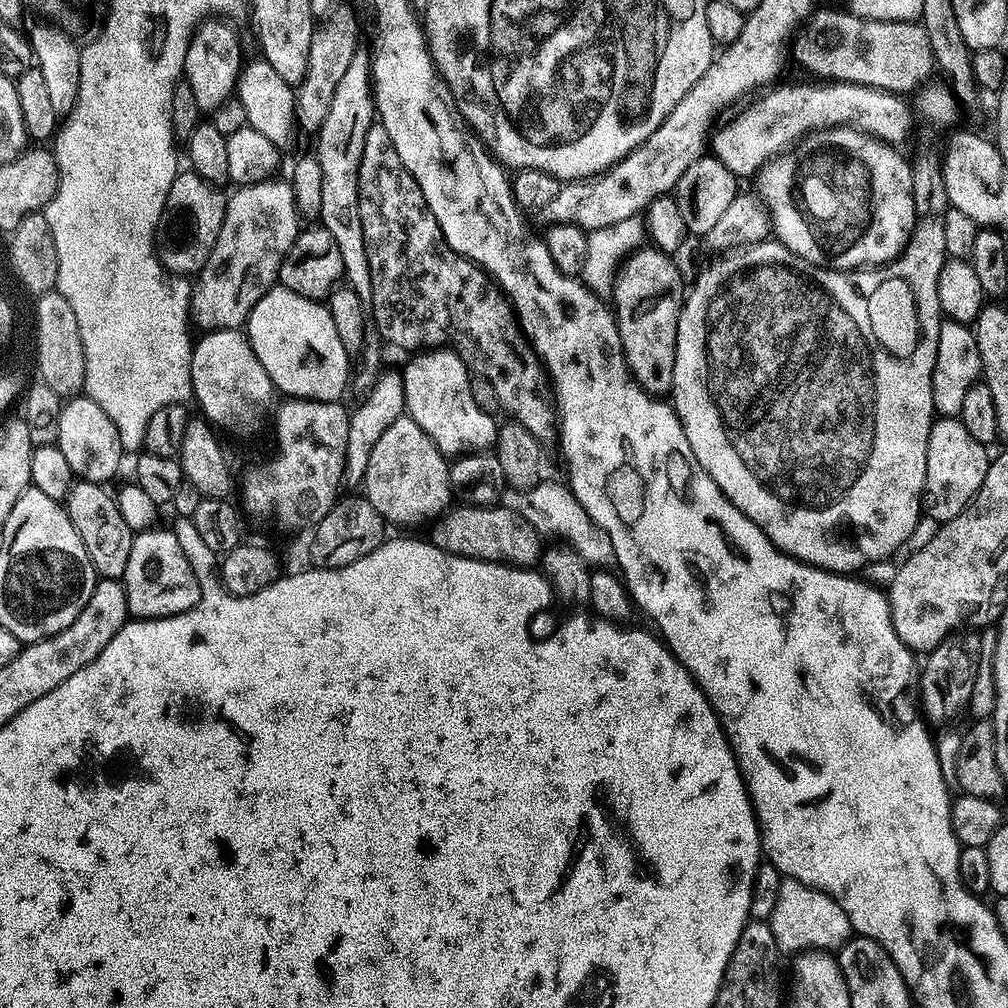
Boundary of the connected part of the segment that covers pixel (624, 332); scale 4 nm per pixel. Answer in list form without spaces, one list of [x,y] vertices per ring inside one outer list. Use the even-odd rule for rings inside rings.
[[[638,294],[638,300],[610,300],[628,369],[645,392],[668,394],[672,391],[678,318],[685,295]]]

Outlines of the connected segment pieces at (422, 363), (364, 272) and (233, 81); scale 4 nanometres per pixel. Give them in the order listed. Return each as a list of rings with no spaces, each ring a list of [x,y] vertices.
[[[424,350],[402,368],[404,378],[404,406],[407,415],[412,417],[418,426],[432,439],[434,446],[445,458],[466,456],[470,452],[483,452],[491,449],[496,443],[497,421],[492,421],[492,416],[476,401],[472,393],[473,377],[468,367],[462,362],[462,358],[451,350]]]
[[[354,66],[342,77],[338,90],[331,93],[328,113],[320,124],[320,137],[314,154],[322,166],[322,210],[319,223],[334,238],[342,254],[343,283],[348,286],[371,285],[370,262],[366,258],[366,242],[362,234],[362,218],[358,210],[358,174],[364,163],[366,130],[374,122],[376,105],[370,89],[367,67]]]
[[[208,18],[197,27],[192,36],[190,46],[186,50],[183,79],[188,81],[190,90],[194,90],[194,98],[198,102],[201,113],[211,114],[222,102],[226,102],[237,91],[240,79],[242,59],[240,60],[240,36],[227,24],[224,18]]]

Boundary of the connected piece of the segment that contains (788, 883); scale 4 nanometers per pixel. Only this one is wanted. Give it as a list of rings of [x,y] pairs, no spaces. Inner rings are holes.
[[[784,878],[779,882],[781,884],[776,888],[776,901],[772,904],[770,923],[774,942],[778,942],[781,953],[828,954],[843,948],[848,943],[853,935],[850,918],[846,918],[846,910],[842,910],[842,906],[838,906],[834,898],[830,898],[822,890],[814,890],[797,880]]]

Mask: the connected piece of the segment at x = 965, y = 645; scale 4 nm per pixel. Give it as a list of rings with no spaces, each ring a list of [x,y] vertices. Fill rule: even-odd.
[[[957,630],[950,633],[937,648],[923,657],[920,673],[920,699],[922,708],[929,717],[952,716],[968,704],[972,691],[976,688],[976,679],[980,676],[980,655],[984,644],[976,632]]]

